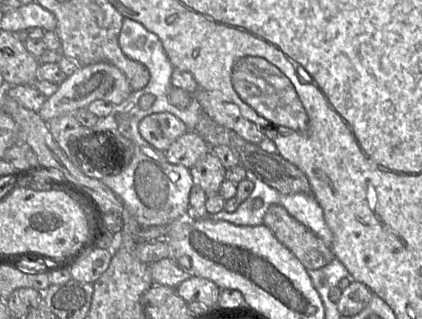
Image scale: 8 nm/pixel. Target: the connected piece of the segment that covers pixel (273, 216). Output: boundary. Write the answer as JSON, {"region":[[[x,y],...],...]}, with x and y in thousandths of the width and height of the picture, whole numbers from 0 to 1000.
{"region":[[[666,643],[637,646],[623,680],[623,705],[642,721],[727,846],[758,843],[794,809],[784,777],[761,746],[692,680]]]}

